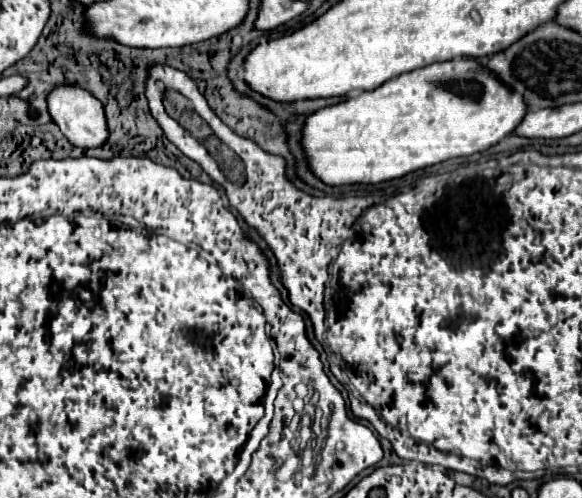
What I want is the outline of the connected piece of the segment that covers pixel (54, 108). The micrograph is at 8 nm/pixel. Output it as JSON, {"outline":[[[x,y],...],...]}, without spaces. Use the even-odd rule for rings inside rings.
{"outline":[[[58,85],[48,93],[46,103],[48,103],[52,121],[62,129],[62,133],[68,137],[68,141],[72,145],[98,147],[108,139],[108,127],[106,127],[102,103],[90,91],[86,91],[78,85]]]}

